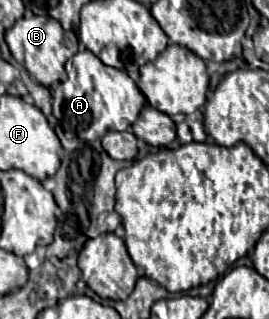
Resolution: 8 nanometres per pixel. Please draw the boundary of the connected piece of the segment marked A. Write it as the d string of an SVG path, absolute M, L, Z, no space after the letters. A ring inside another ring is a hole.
M81 50L65 64L67 80L52 92L52 112L81 140L99 140L105 132L127 130L145 106L145 96L125 70L105 66L93 52Z

